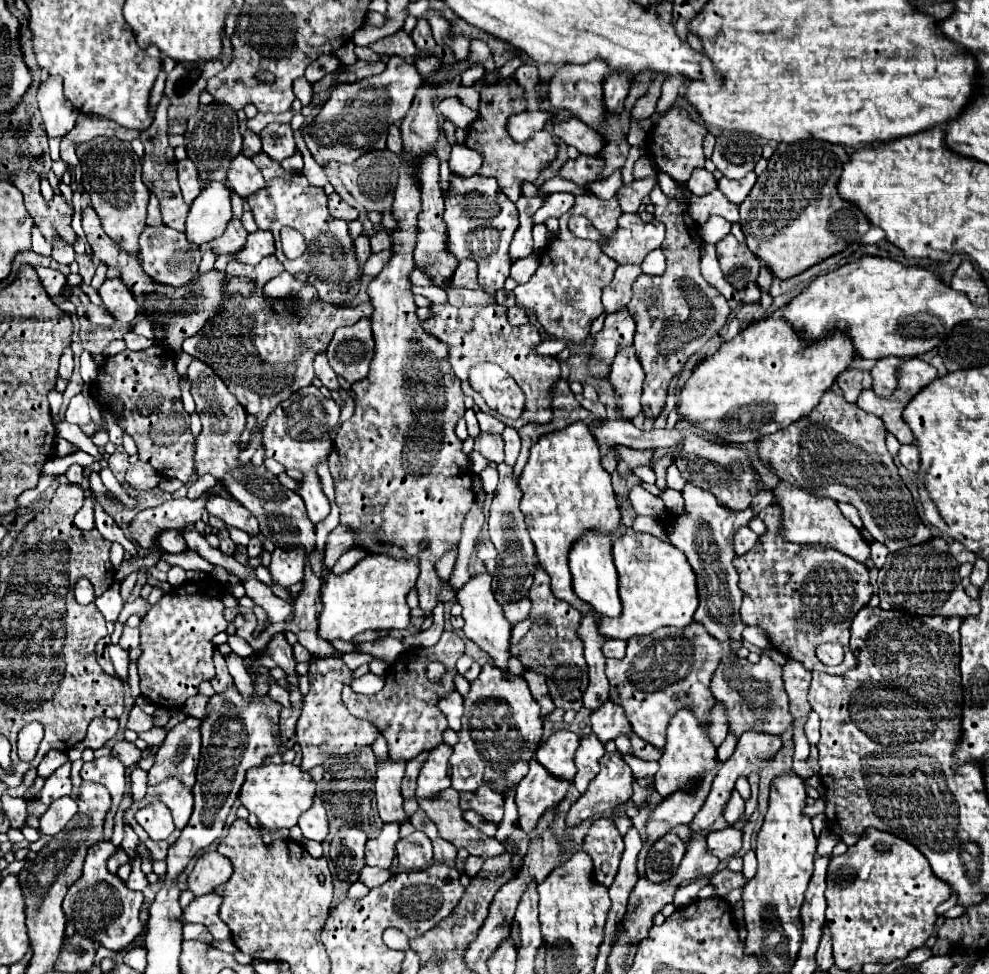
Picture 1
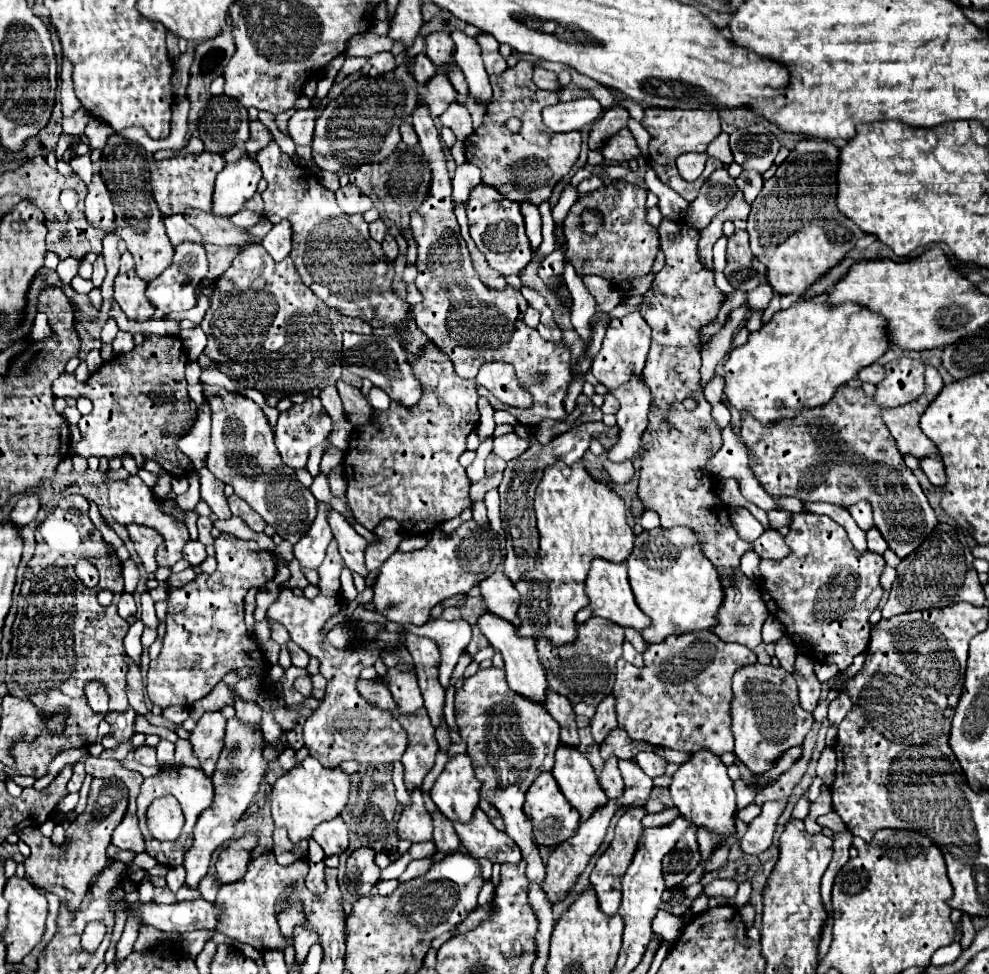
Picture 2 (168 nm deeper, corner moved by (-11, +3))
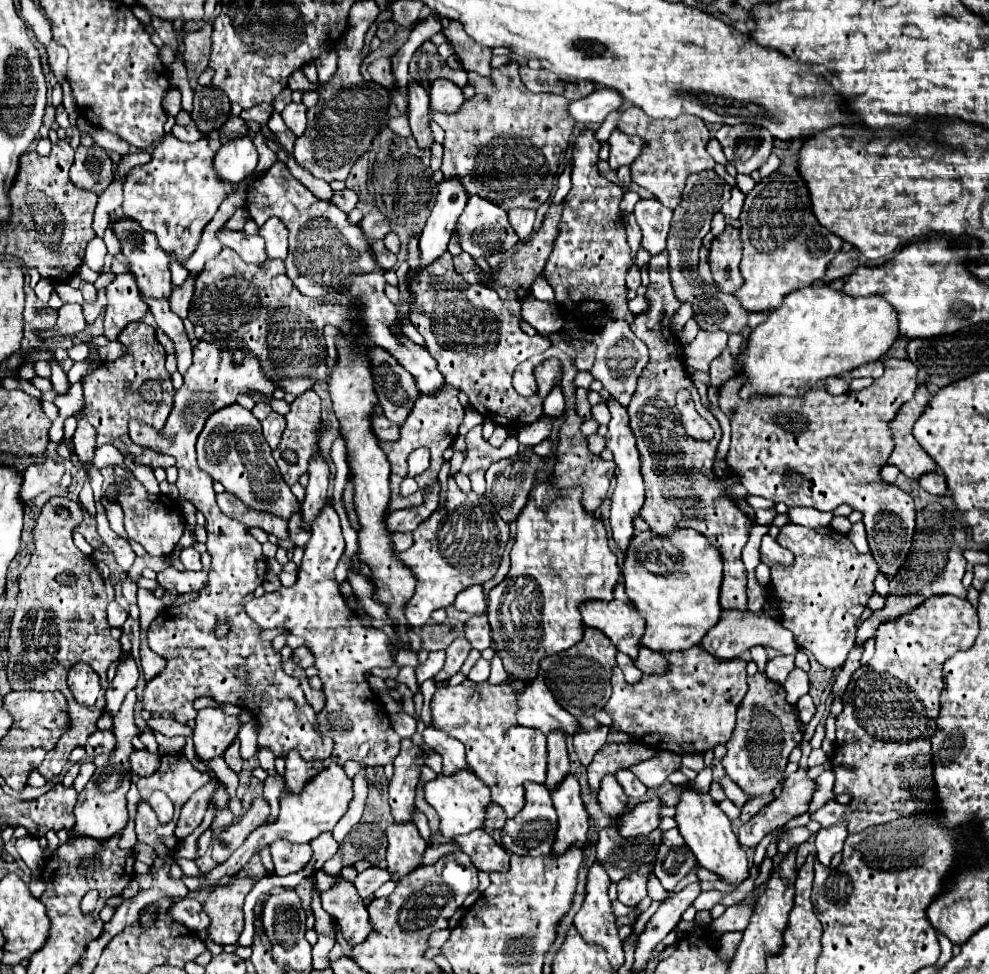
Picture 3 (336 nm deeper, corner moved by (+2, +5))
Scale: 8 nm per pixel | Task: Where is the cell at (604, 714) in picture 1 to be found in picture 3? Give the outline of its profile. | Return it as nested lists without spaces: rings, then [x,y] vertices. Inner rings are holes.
[[[637,741],[605,743],[603,751],[599,751],[599,755],[595,755],[595,759],[591,761],[591,767],[587,767],[591,791],[597,793],[599,783],[605,773],[615,773],[617,769],[627,769],[639,761],[653,757],[653,753],[655,753],[653,747],[645,747],[643,743],[637,743]]]

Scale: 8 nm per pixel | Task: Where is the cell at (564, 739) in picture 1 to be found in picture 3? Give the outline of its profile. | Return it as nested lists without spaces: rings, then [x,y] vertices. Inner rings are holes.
[[[569,773],[559,787],[551,789],[551,799],[559,815],[559,829],[553,843],[553,853],[563,853],[571,845],[585,845],[589,831],[589,813],[581,799],[579,781]]]

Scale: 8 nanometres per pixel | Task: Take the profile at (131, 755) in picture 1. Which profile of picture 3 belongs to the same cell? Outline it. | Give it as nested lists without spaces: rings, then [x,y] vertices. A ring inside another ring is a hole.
[[[145,749],[141,751],[133,751],[131,753],[131,769],[133,773],[137,773],[139,777],[145,777],[145,775],[151,775],[159,769],[159,755],[153,755]]]

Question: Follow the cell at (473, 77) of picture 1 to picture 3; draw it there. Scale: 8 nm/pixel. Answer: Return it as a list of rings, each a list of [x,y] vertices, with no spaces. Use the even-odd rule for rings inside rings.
[[[443,19],[443,31],[447,39],[451,41],[455,55],[459,57],[461,65],[465,71],[475,71],[479,75],[489,75],[491,73],[491,49],[477,45],[465,31],[461,23]]]

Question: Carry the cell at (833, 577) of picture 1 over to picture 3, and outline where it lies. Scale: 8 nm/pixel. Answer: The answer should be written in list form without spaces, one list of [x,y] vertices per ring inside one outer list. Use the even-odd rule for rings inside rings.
[[[787,523],[785,527],[781,527],[779,537],[777,537],[779,545],[787,547],[793,555],[795,555],[795,563],[791,567],[777,563],[775,567],[771,567],[771,583],[769,589],[775,593],[775,601],[777,601],[777,609],[779,609],[779,621],[783,623],[783,627],[787,627],[799,649],[805,649],[809,653],[813,653],[813,657],[829,669],[839,669],[843,665],[843,661],[847,659],[847,653],[855,647],[855,631],[857,631],[857,619],[861,617],[867,599],[873,595],[875,587],[873,587],[873,579],[879,571],[879,565],[875,563],[871,553],[861,555],[855,545],[849,541],[847,535],[837,533],[833,527],[803,527],[803,525],[795,525],[795,523]]]

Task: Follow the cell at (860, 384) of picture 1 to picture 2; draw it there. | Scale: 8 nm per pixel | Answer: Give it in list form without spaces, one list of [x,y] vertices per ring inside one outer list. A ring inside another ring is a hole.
[[[874,363],[874,365],[868,365],[868,367],[864,367],[860,373],[858,373],[858,377],[860,377],[860,381],[868,381],[868,383],[880,383],[882,379],[884,379],[884,375],[886,375],[886,371],[884,371],[884,367],[880,365],[880,363]]]

